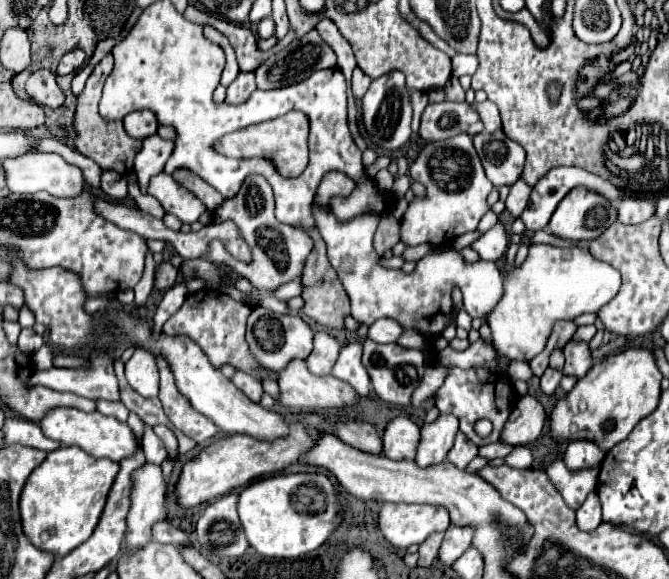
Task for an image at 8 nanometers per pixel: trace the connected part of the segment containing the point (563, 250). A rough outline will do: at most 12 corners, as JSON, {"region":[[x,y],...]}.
{"region":[[530,245],[488,315],[530,361],[556,321],[596,313],[618,271],[576,245]]}

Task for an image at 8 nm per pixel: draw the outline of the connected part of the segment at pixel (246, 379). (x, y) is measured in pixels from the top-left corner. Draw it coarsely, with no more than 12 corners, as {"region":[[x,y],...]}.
{"region":[[236,371],[234,383],[254,403],[260,403],[264,389],[258,379]]}

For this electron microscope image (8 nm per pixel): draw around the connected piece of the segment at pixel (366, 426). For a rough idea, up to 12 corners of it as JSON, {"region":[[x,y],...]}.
{"region":[[336,421],[344,443],[382,453],[382,439],[370,423]]}

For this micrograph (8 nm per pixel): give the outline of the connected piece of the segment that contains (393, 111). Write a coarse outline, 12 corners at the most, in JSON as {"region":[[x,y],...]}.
{"region":[[404,75],[372,81],[362,123],[372,145],[400,149],[412,107]]}

